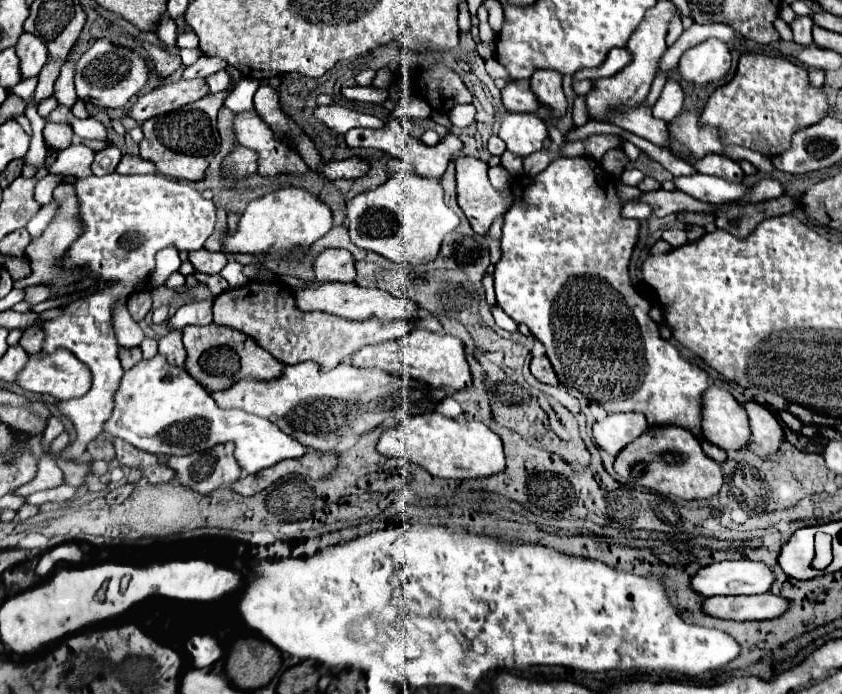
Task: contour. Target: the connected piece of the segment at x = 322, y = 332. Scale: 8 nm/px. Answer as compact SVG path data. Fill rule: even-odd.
M250 280L242 288L230 288L220 296L216 296L214 322L252 336L264 350L268 350L280 362L298 364L298 362L314 360L322 366L322 370L330 370L338 366L346 356L358 352L366 344L378 344L394 338L402 338L416 326L438 334L444 332L440 320L430 312L422 312L416 324L410 324L408 320L378 322L374 318L364 322L348 322L326 312L302 312L296 308L296 298L292 290L288 290L284 284L262 282L262 280Z

